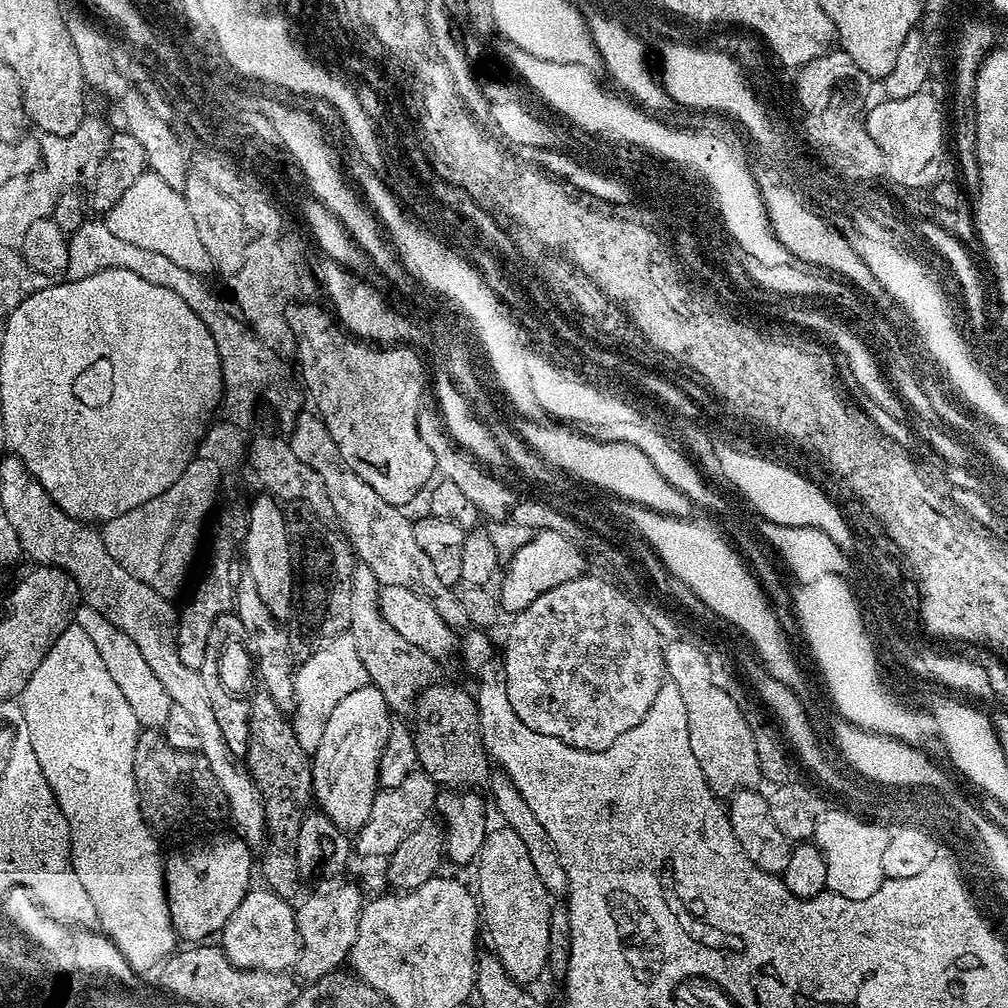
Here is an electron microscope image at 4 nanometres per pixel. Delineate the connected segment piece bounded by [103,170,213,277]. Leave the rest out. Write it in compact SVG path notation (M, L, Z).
M150 170L144 171L127 187L122 198L118 198L118 202L114 202L114 206L103 217L103 222L110 226L110 231L116 237L132 243L133 246L166 254L166 258L178 262L178 266L183 266L186 270L203 277L213 271L210 253L206 251L206 245L202 242L198 229L194 227L183 192L174 190L174 186L162 182L162 178L158 178L158 174Z

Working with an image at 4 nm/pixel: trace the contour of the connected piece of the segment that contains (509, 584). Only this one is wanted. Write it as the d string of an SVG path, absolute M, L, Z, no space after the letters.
M553 532L535 533L535 538L528 545L517 551L510 565L503 573L498 584L498 599L503 611L515 614L530 606L542 594L554 590L556 586L562 586L571 580L577 580L585 575L584 556L579 544L568 540L562 534Z

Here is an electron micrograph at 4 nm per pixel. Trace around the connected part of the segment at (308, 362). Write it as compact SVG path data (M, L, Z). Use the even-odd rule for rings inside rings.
M293 303L288 309L288 321L302 345L308 388L341 452L348 457L352 469L374 486L390 506L408 510L424 491L427 493L433 487L432 479L438 476L436 455L422 435L422 428L420 432L420 407L430 396L430 372L424 369L419 354L402 348L406 346L373 346L349 334L323 303Z

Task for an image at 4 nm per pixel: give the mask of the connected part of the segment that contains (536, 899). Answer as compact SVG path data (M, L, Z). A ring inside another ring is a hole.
M500 826L497 832L489 831L480 847L476 866L482 924L486 936L496 947L493 948L494 954L512 980L521 986L532 986L528 984L534 983L540 975L543 977L548 966L550 918L554 904L530 862L526 842L507 826Z

